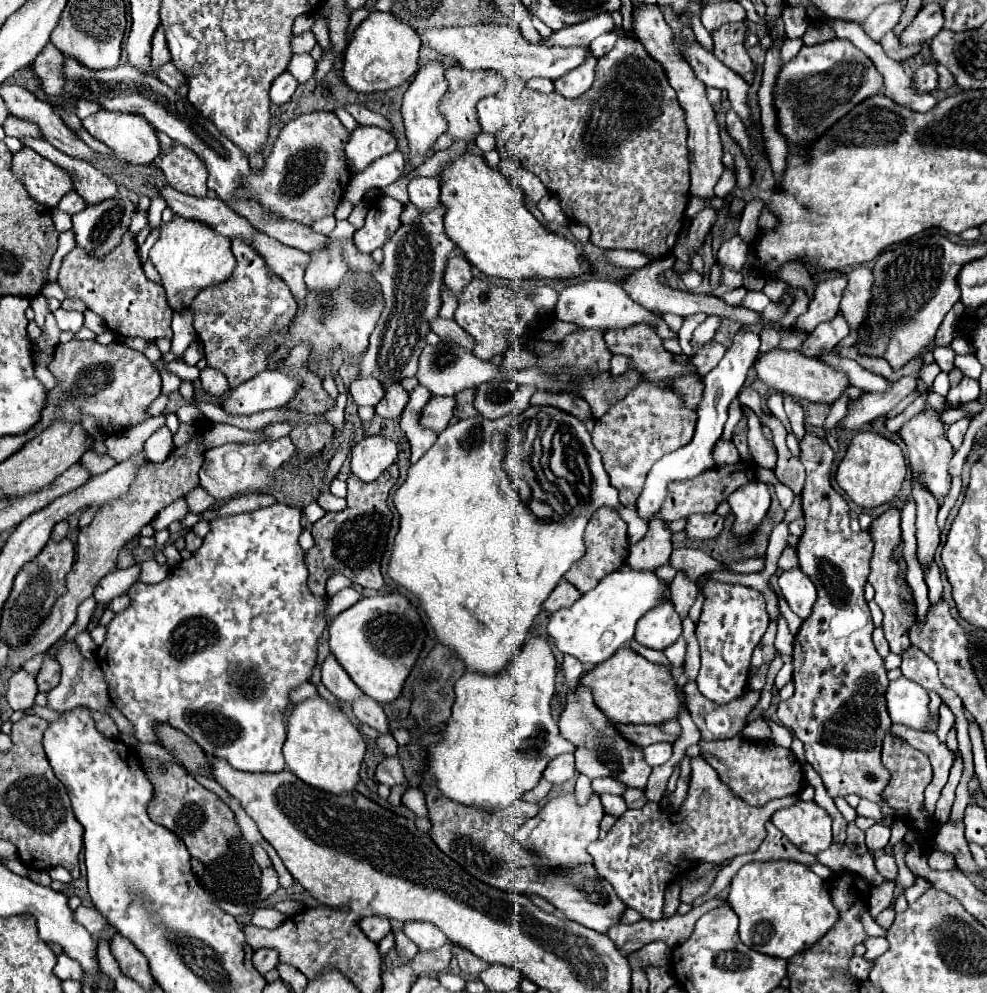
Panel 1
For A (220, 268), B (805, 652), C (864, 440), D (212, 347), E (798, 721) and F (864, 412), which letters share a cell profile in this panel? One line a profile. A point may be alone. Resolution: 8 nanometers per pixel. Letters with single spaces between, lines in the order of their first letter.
A
B E
C
D
F

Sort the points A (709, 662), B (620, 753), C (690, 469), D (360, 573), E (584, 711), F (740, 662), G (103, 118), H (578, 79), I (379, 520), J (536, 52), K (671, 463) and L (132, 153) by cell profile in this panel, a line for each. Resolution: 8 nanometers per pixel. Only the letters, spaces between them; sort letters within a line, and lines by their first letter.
A F
B E
C K
D I
G L
H
J

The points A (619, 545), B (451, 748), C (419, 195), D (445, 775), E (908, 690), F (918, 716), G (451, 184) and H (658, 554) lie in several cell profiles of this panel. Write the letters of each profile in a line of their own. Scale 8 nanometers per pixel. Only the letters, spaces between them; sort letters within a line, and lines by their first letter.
A
B D
C
E F
G
H

